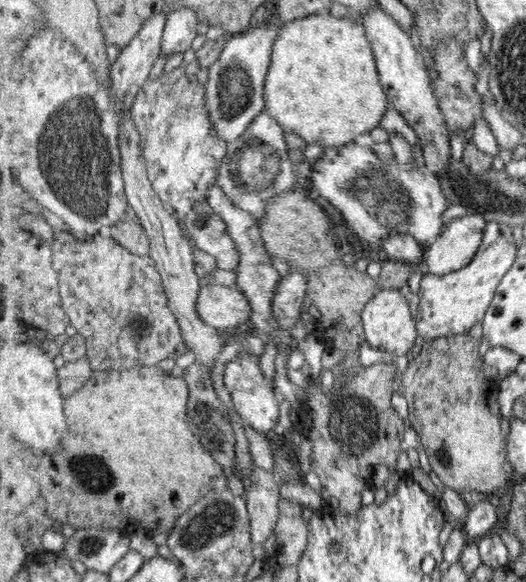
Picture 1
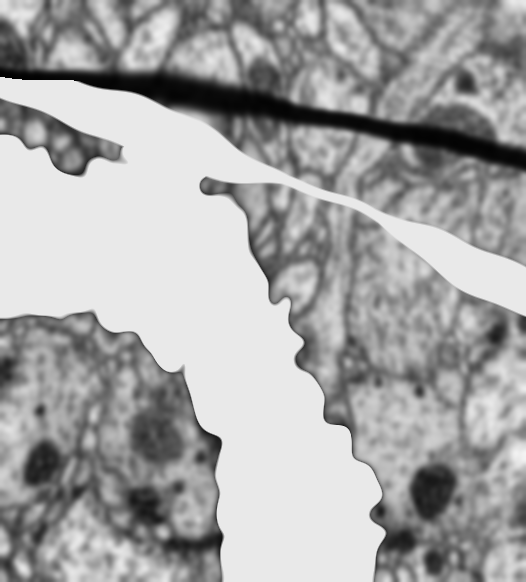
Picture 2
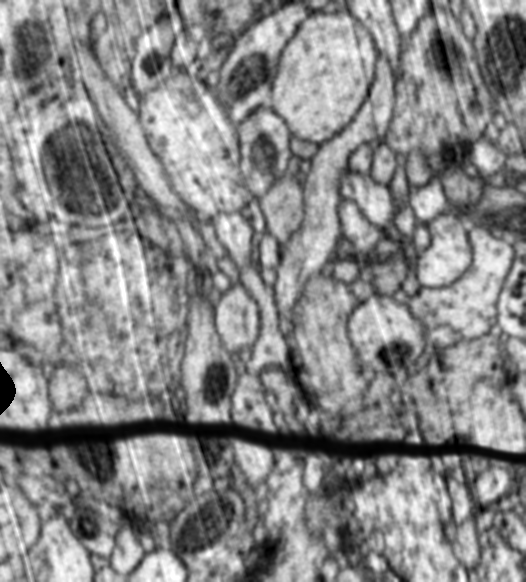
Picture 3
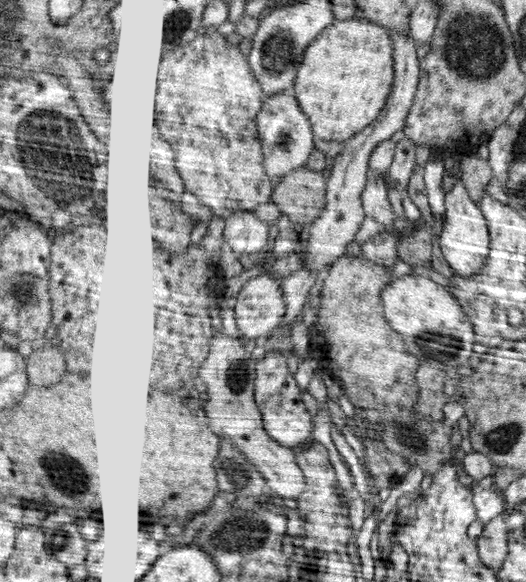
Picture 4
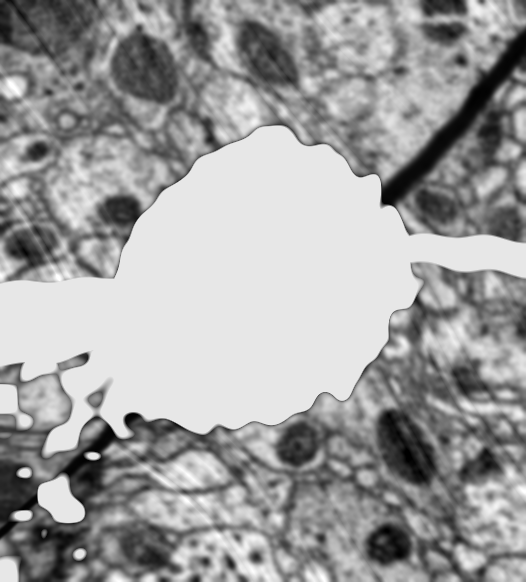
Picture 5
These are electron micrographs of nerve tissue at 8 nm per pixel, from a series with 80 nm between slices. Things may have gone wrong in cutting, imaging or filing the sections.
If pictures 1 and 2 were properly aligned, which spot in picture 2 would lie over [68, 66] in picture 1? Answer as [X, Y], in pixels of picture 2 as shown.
[470, 74]

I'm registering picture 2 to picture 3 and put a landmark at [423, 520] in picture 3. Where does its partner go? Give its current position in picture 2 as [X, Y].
[70, 578]

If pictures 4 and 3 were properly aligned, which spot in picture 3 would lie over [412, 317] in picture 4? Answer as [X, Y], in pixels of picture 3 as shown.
[375, 333]

